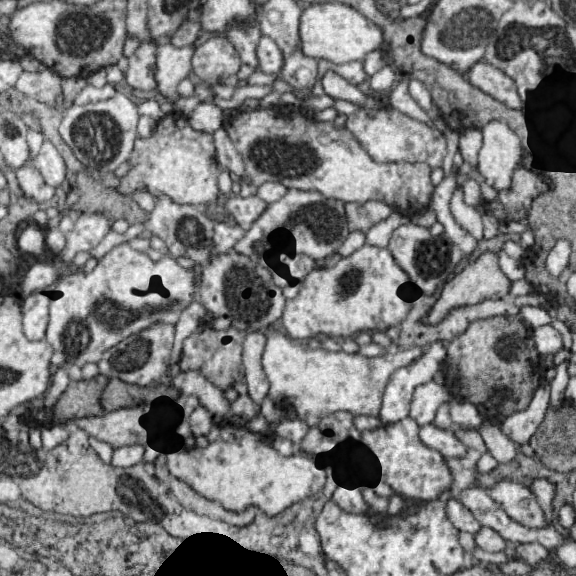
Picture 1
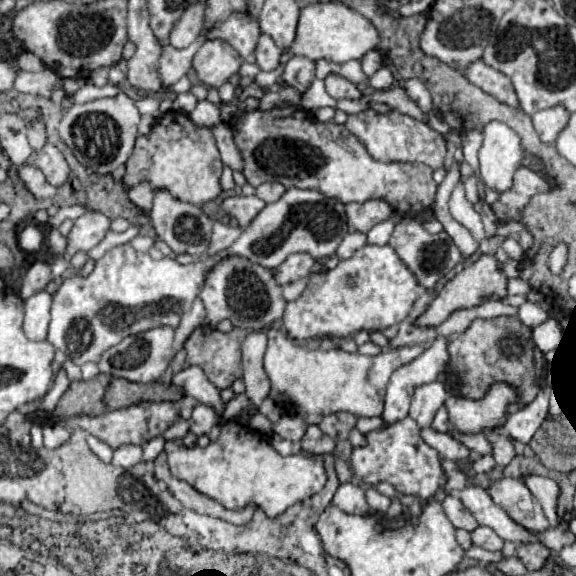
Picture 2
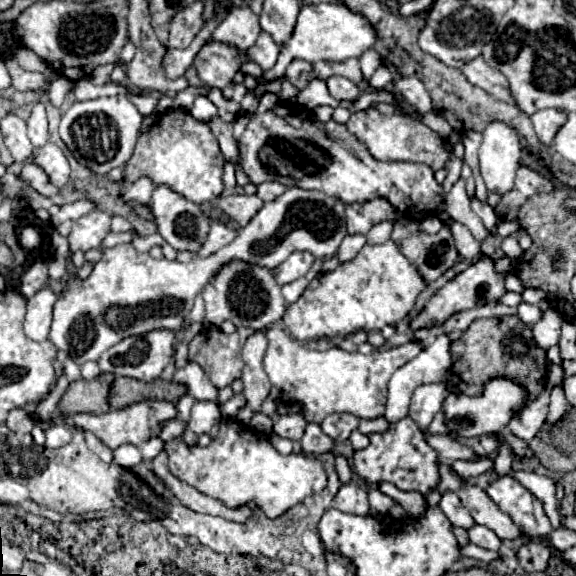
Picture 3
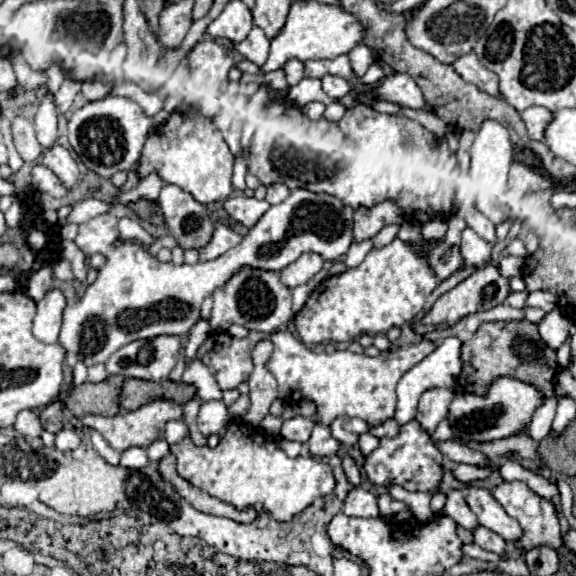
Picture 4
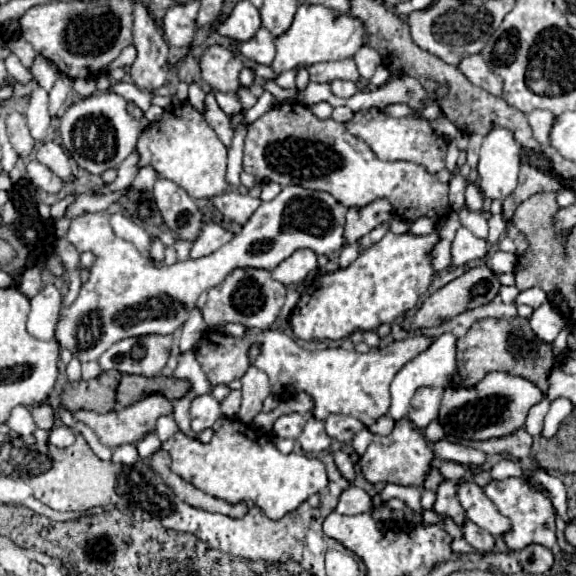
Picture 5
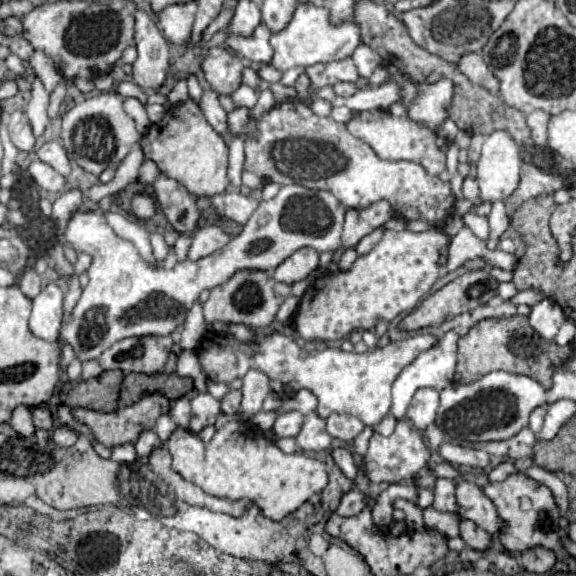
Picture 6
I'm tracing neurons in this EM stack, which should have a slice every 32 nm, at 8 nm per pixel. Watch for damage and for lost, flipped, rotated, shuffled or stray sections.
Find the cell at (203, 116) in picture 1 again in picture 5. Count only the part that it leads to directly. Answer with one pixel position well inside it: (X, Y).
(196, 97)

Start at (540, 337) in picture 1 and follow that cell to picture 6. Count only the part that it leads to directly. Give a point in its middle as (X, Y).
(546, 318)

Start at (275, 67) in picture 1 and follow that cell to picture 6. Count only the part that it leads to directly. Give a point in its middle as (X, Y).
(258, 48)

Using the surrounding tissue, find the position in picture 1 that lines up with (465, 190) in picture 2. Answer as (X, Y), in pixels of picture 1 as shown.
(465, 190)

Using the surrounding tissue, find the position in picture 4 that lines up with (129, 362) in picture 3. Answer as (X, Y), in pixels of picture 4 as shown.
(136, 365)

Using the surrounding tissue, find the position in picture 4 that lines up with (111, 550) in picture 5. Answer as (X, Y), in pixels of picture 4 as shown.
(118, 553)

